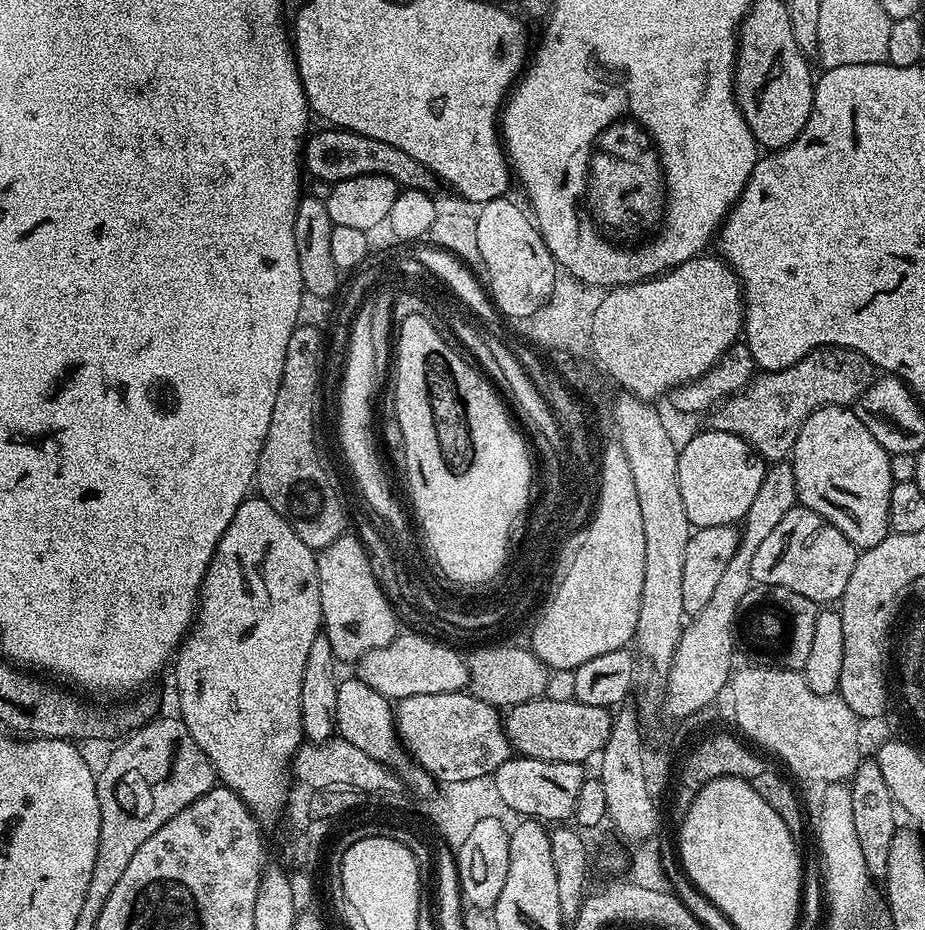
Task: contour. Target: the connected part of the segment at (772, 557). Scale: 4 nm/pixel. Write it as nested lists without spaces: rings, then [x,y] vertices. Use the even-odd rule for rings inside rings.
[[[797,506],[788,511],[786,518],[782,518],[782,522],[778,522],[778,526],[774,526],[774,530],[764,539],[762,546],[758,546],[758,551],[754,553],[752,578],[756,584],[786,586],[786,590],[794,590],[794,594],[802,594],[802,598],[810,598],[817,605],[824,606],[827,600],[839,601],[846,590],[846,582],[850,582],[857,555],[856,545],[850,543],[838,526],[826,522],[826,518],[814,514],[814,510]]]

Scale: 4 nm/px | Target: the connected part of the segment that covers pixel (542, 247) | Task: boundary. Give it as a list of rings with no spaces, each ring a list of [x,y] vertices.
[[[508,199],[491,200],[479,205],[475,213],[478,249],[486,262],[486,288],[495,311],[500,316],[512,316],[513,321],[527,321],[534,310],[538,310],[550,298],[558,277],[558,265],[533,217]]]

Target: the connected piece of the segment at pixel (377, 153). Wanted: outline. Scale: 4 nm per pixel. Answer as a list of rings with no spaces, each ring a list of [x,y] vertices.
[[[325,128],[316,134],[311,133],[305,139],[302,160],[305,169],[316,178],[333,184],[346,178],[358,178],[362,174],[382,174],[393,180],[401,189],[418,188],[431,193],[438,184],[436,176],[422,162],[414,162],[410,154],[398,150],[398,146],[389,146],[387,142],[378,142],[378,138],[366,138],[357,132],[342,128]]]

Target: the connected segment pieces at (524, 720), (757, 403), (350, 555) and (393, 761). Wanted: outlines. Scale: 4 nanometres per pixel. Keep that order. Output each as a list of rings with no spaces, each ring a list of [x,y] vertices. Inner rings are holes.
[[[541,698],[516,704],[503,717],[504,732],[519,755],[546,762],[584,764],[595,757],[610,738],[614,716],[602,706],[586,706],[581,700]]]
[[[816,348],[794,366],[777,372],[761,371],[744,391],[711,409],[711,427],[717,432],[741,436],[765,461],[787,461],[810,414],[831,404],[852,406],[860,399],[862,383],[855,362],[853,353],[846,348]]]
[[[342,535],[330,542],[330,546],[319,549],[316,565],[322,602],[322,635],[330,638],[337,661],[358,662],[370,654],[370,650],[378,650],[396,637],[396,609],[377,582],[367,550],[358,535]]]
[[[359,678],[341,679],[338,686],[336,730],[339,739],[354,742],[358,750],[363,750],[365,754],[370,754],[370,758],[387,764],[393,770],[401,770],[410,764],[410,757],[396,729],[393,705],[387,696],[378,694],[378,690],[366,686],[366,682]]]

